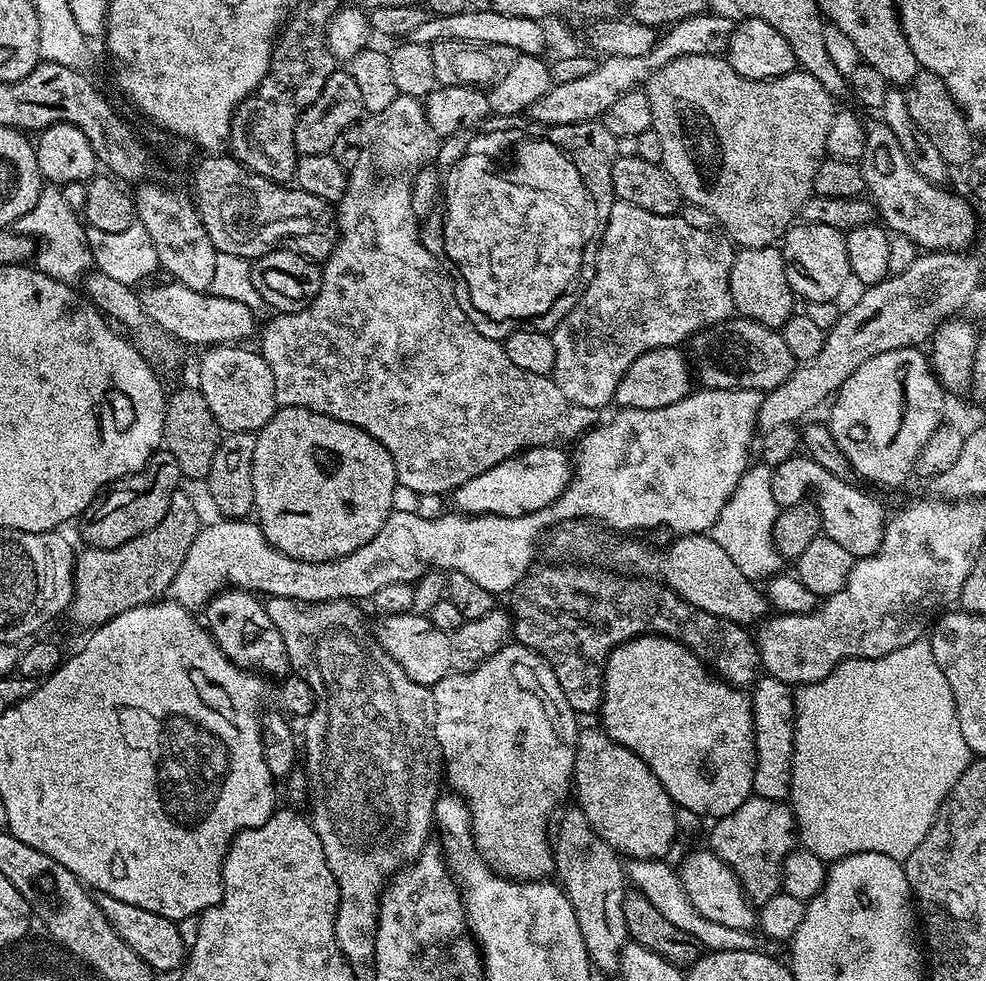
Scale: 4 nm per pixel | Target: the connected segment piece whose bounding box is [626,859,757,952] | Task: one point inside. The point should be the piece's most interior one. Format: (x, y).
(660, 884)

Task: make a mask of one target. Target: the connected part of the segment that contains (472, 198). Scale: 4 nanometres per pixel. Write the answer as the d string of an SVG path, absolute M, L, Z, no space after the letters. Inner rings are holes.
M526 144L526 146L520 146L518 151L514 153L514 162L522 162L524 170L527 170L526 176L533 175L533 178L526 178L526 182L532 180L532 184L536 182L536 175L544 176L544 188L542 190L532 190L534 186L514 186L510 182L504 182L501 180L501 171L494 170L489 176L484 176L484 172L480 172L480 154L469 154L466 160L457 167L454 172L450 174L449 187L452 190L452 206L450 211L454 212L454 218L456 218L456 206L464 206L464 222L462 224L442 224L442 234L444 234L444 252L448 255L448 260L454 267L460 271L460 276L464 279L464 284L468 287L468 296L472 299L472 304L478 311L482 312L486 316L494 316L498 320L532 320L535 316L544 316L552 307L556 304L556 299L567 290L572 284L572 279L580 272L580 263L583 262L582 248L584 248L584 230L586 227L585 218L589 214L590 202L587 201L587 195L580 188L579 176L576 176L576 172L573 172L572 165L564 160L564 157L559 156L558 149L553 149L550 145L544 144ZM496 262L502 262L504 264L514 263L514 269L506 268L504 270L494 270Z

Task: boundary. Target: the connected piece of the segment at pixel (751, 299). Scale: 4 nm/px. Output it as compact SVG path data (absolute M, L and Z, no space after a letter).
M779 247L740 248L730 266L730 296L732 307L745 320L753 320L767 328L780 330L791 319L798 304L786 278L784 254Z

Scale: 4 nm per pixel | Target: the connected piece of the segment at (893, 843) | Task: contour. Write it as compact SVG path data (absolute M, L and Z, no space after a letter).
M921 638L910 642L910 646L902 646L902 650L894 650L894 654L886 654L882 658L866 658L865 660L843 660L826 678L813 684L802 684L795 689L796 725L794 726L794 758L792 759L792 777L790 786L792 794L790 803L792 813L796 815L798 840L810 854L818 854L825 862L841 860L850 854L886 854L890 858L903 861L911 854L914 846L926 838L930 826L936 820L942 802L950 794L954 782L968 769L970 753L966 746L966 738L962 738L962 726L958 726L958 710L954 706L954 694L950 694L950 682L946 682L946 674L938 670L938 662L934 662L934 650L931 639Z

